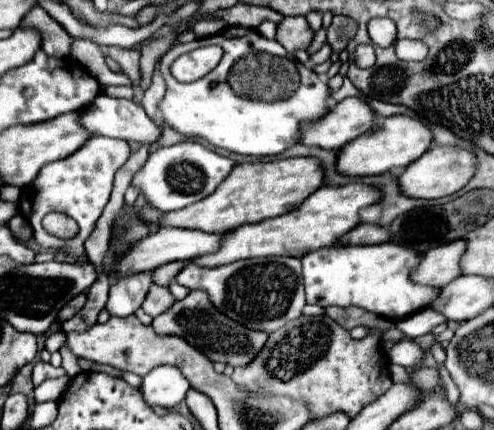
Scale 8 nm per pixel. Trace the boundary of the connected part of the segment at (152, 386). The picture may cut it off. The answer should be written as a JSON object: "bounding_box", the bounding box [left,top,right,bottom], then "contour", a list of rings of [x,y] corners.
{"bounding_box":[141,365,189,409],"contour":[[[163,365],[157,369],[151,369],[141,383],[141,393],[143,399],[149,407],[163,407],[163,409],[173,409],[175,405],[179,405],[187,391],[189,391],[189,383],[183,377],[183,373],[175,367]]]}

